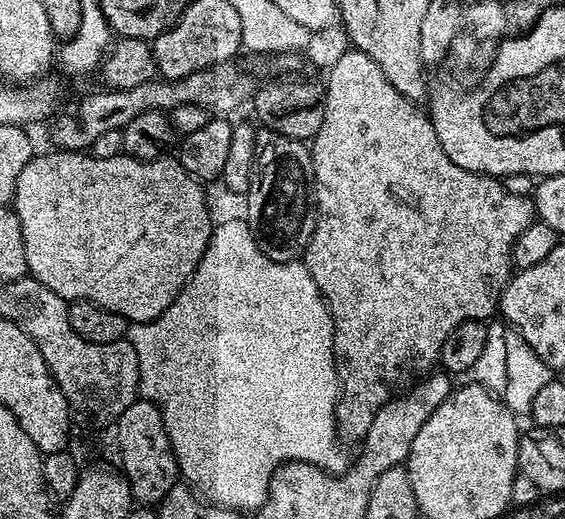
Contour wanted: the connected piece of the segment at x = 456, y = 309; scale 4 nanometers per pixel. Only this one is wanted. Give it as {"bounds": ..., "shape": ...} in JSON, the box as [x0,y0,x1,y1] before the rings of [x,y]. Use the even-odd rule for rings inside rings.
{"bounds":[302,50,534,441],"shape":[[[355,50],[341,51],[336,57],[336,61],[327,69],[328,81],[323,81],[324,90],[324,107],[328,110],[328,116],[322,114],[322,126],[318,126],[318,134],[310,142],[310,151],[312,153],[312,182],[314,185],[314,203],[316,212],[324,212],[324,220],[316,220],[316,229],[308,243],[308,249],[305,250],[302,262],[308,268],[309,274],[314,278],[314,282],[318,286],[318,290],[324,295],[324,301],[328,304],[328,309],[332,315],[332,325],[334,326],[334,354],[336,355],[336,374],[340,378],[342,385],[340,389],[340,399],[336,406],[336,434],[341,441],[356,440],[363,441],[364,435],[370,430],[370,422],[374,418],[374,414],[378,414],[378,410],[382,405],[391,400],[393,396],[399,396],[401,392],[412,387],[421,378],[429,375],[437,367],[440,359],[440,351],[442,350],[442,342],[446,342],[446,338],[450,338],[450,334],[454,330],[454,326],[458,326],[467,320],[487,321],[489,318],[497,315],[500,307],[500,296],[504,288],[507,286],[510,277],[514,272],[512,262],[512,247],[518,238],[518,234],[522,234],[522,230],[526,230],[534,223],[534,204],[531,199],[528,200],[524,196],[519,196],[516,192],[511,192],[508,188],[503,188],[501,181],[495,176],[485,176],[483,172],[471,172],[470,170],[462,170],[462,166],[454,166],[454,162],[450,162],[450,158],[446,154],[446,150],[442,150],[442,146],[438,142],[438,134],[434,130],[431,119],[423,111],[420,112],[413,101],[407,100],[402,94],[398,94],[398,90],[394,88],[386,80],[386,74],[382,74],[382,70],[378,70],[378,66],[366,54]],[[375,232],[381,232],[380,236],[380,260],[376,260],[376,248],[372,243],[375,242]]]}

